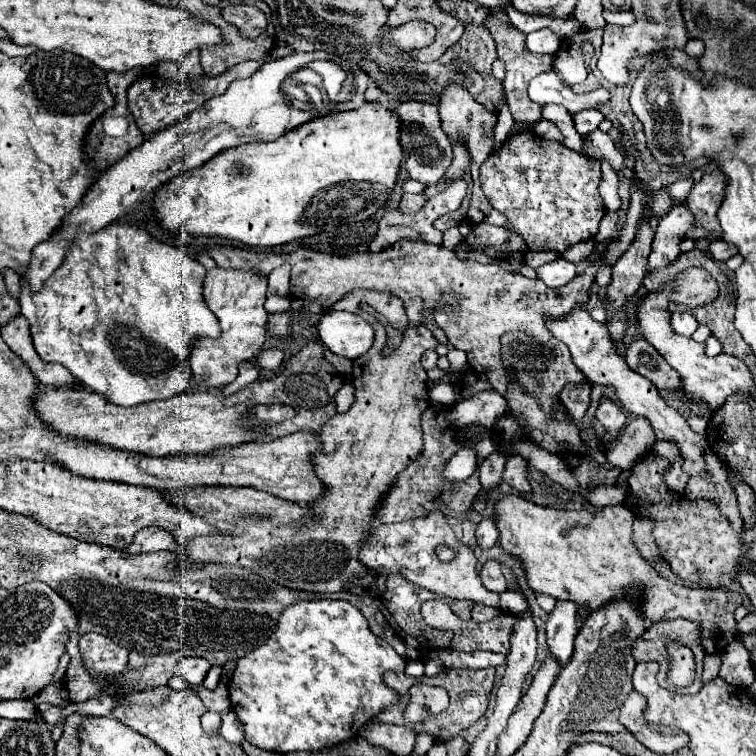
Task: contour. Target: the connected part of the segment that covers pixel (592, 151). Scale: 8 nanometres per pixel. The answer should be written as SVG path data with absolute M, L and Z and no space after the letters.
M595 130L595 132L591 134L591 142L587 144L587 152L589 152L589 156L593 156L593 158L595 158L595 154L599 154L599 156L603 156L605 160L609 160L611 166L613 166L613 170L621 170L621 166L623 166L623 158L621 158L623 152L621 152L619 146L615 144L615 140L609 136L609 132Z

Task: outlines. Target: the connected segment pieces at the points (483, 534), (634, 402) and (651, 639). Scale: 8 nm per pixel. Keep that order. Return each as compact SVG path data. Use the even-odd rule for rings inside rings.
M483 518L483 520L477 524L475 538L477 538L477 546L483 548L483 550L489 550L489 548L495 546L499 534L497 534L497 528L495 528L493 518Z
M577 306L573 308L567 316L563 318L545 318L547 328L569 346L571 350L571 358L575 362L575 366L587 376L587 380L591 380L593 384L603 384L603 386L615 386L617 390L617 398L621 400L623 408L627 408L629 412L637 414L637 416L645 416L649 418L657 440L667 440L679 446L681 456L683 456L683 472L689 476L705 476L709 478L709 472L705 470L705 450L709 448L707 438L703 434L697 434L691 430L691 426L687 424L687 420L675 410L669 408L657 394L657 388L643 378L641 374L633 372L625 360L617 354L617 348L613 346L613 342L609 342L609 330L605 330L605 324L599 324L591 318L591 314Z
M657 620L651 624L637 642L633 642L633 658L635 660L653 660L661 666L665 658L663 644L667 640L693 640L699 638L699 624L691 624L689 620ZM693 630L693 632L691 632Z

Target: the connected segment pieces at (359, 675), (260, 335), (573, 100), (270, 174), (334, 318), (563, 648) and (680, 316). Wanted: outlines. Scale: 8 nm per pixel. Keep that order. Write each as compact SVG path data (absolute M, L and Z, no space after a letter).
M295 602L281 612L275 630L265 644L237 660L237 668L229 682L231 708L245 724L247 742L263 750L293 752L331 748L353 738L381 708L397 702L397 694L385 686L383 674L387 670L403 672L405 662L407 660L401 658L385 640L369 630L365 616L349 602Z
M231 268L207 270L203 298L209 310L219 320L221 338L201 340L193 348L189 364L193 370L193 380L197 382L199 388L221 388L227 384L227 380L235 380L239 372L239 364L245 360L253 360L265 348L267 320L269 320L269 314L263 308L265 286L267 286L267 278L259 278L255 272L231 270Z
M545 72L535 76L529 82L529 98L541 106L545 104L561 104L571 114L587 110L587 108L599 108L609 104L609 90L597 88L587 94L575 94L567 84L561 82L561 78L555 72Z
M367 102L351 112L309 120L275 142L257 142L225 150L225 154L211 158L209 164L181 174L157 190L151 198L151 208L159 226L169 232L181 230L191 236L217 236L255 248L275 248L373 216L391 196L399 172L399 158L399 120L385 106Z
M337 312L325 314L317 326L323 344L339 356L345 358L359 358L365 354L373 344L373 328L367 320L351 312Z
M557 600L547 620L547 644L555 658L565 664L573 654L573 640L579 630L577 604L571 600Z
M675 312L671 316L671 326L673 326L673 330L677 334L691 336L699 328L699 322L697 322L697 318L691 312Z

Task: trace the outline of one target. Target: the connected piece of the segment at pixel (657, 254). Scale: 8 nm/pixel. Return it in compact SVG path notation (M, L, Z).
M673 206L669 214L665 214L659 220L659 228L655 232L655 240L649 254L649 266L647 270L659 270L677 260L679 242L683 240L683 232L687 232L693 224L693 214L687 210L687 206Z

